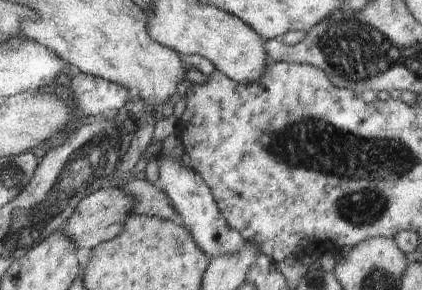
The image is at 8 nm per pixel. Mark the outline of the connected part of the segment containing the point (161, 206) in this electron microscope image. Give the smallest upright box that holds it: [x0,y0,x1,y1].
[122,176,176,221]

